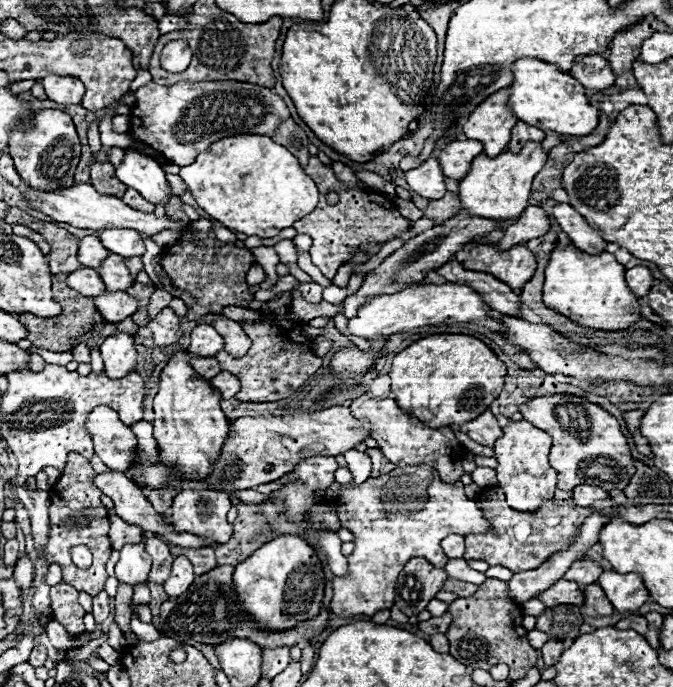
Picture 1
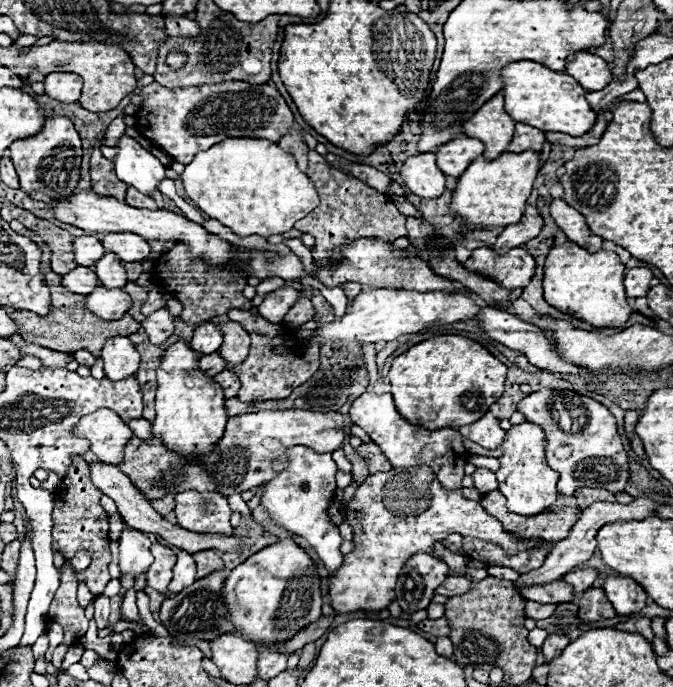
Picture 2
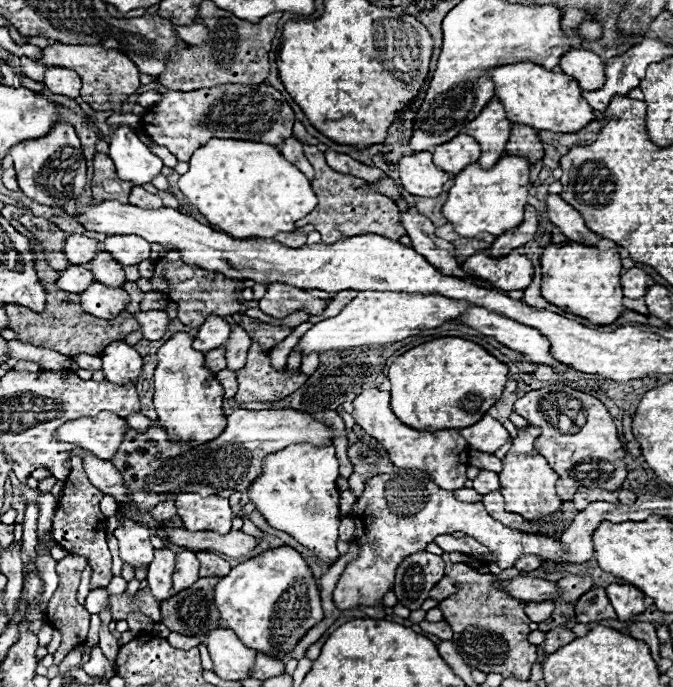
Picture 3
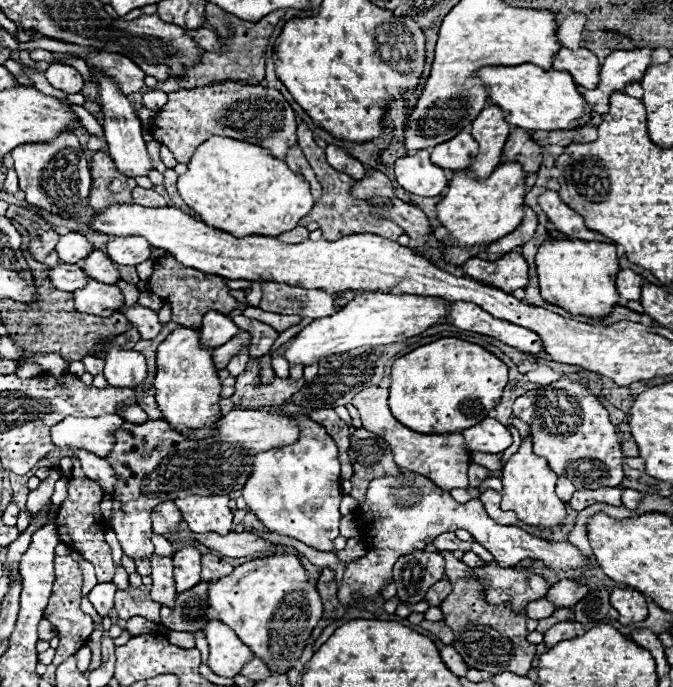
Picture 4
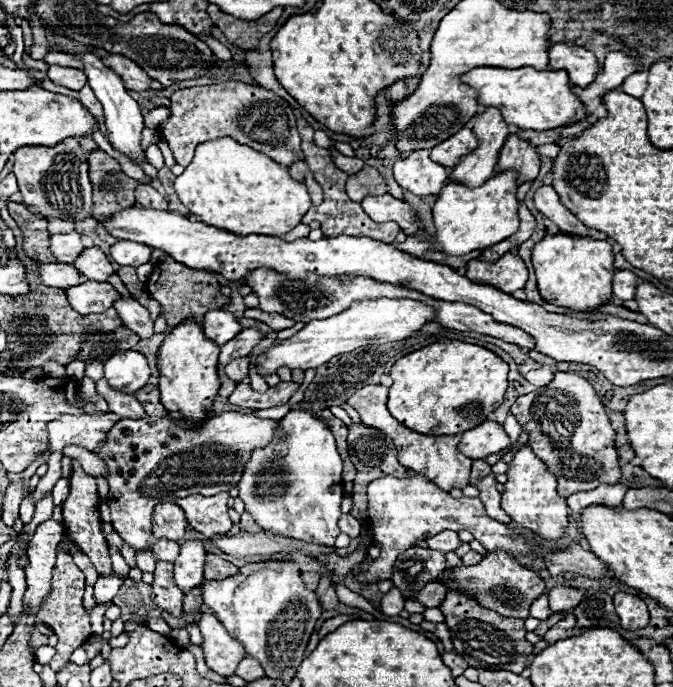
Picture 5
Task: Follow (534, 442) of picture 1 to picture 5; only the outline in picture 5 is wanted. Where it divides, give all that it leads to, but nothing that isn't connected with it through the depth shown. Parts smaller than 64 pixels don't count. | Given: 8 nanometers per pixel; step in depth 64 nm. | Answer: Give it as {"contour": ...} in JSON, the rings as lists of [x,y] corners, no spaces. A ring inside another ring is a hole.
{"contour":[[[530,446],[518,450],[510,462],[510,470],[506,472],[506,490],[502,494],[502,508],[510,514],[512,522],[518,526],[538,534],[544,540],[560,540],[568,528],[568,506],[566,498],[556,492],[556,478],[546,472],[546,466],[540,458],[534,456]]]}

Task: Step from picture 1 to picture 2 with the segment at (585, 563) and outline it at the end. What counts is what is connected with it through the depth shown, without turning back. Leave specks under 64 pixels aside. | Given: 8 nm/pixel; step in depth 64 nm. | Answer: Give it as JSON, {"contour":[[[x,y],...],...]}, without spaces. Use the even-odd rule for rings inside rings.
{"contour":[[[576,570],[576,572],[568,572],[562,580],[566,584],[574,586],[574,596],[578,596],[578,594],[586,592],[594,584],[596,578],[598,578],[596,570]]]}

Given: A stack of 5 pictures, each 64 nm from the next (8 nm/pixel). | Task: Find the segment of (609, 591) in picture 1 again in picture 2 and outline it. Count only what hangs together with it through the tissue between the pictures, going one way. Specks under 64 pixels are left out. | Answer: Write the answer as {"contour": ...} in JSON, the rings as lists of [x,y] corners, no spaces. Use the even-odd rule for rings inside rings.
{"contour":[[[606,578],[602,584],[618,616],[630,616],[646,606],[646,592],[632,578]]]}

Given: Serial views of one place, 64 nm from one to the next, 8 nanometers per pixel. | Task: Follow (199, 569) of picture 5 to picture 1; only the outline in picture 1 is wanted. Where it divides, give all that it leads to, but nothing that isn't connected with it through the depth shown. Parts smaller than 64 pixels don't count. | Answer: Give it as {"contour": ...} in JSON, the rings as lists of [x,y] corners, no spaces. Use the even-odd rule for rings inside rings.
{"contour":[[[178,556],[172,564],[172,574],[164,582],[164,590],[168,596],[180,596],[194,582],[194,570],[188,558]]]}

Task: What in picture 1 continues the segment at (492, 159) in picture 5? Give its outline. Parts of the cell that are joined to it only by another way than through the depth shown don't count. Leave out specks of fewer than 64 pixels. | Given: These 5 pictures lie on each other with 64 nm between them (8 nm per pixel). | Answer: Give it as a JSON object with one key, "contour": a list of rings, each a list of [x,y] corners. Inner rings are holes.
{"contour":[[[508,88],[494,92],[486,98],[464,124],[464,134],[470,140],[480,140],[484,144],[486,156],[498,156],[506,150],[510,142],[510,130],[516,126],[518,118],[512,116],[508,104]]]}

